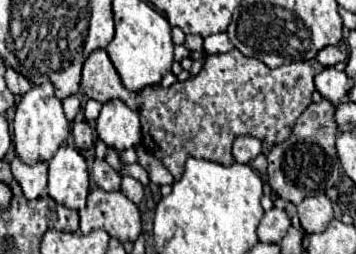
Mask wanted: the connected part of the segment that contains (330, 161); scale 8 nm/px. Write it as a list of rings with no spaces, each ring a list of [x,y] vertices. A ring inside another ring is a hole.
[[[326,99],[322,103],[312,103],[298,117],[292,135],[274,145],[268,157],[268,183],[276,197],[298,205],[304,197],[326,193],[340,179],[340,161],[336,155],[336,123],[334,123],[334,105]]]

